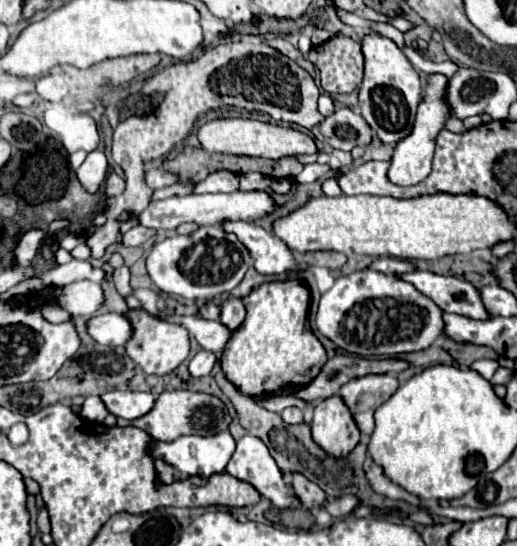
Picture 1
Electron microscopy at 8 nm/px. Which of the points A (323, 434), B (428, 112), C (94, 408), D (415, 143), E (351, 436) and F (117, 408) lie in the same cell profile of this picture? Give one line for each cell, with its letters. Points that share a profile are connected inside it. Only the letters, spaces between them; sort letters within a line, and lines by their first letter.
A E
B D
C
F

